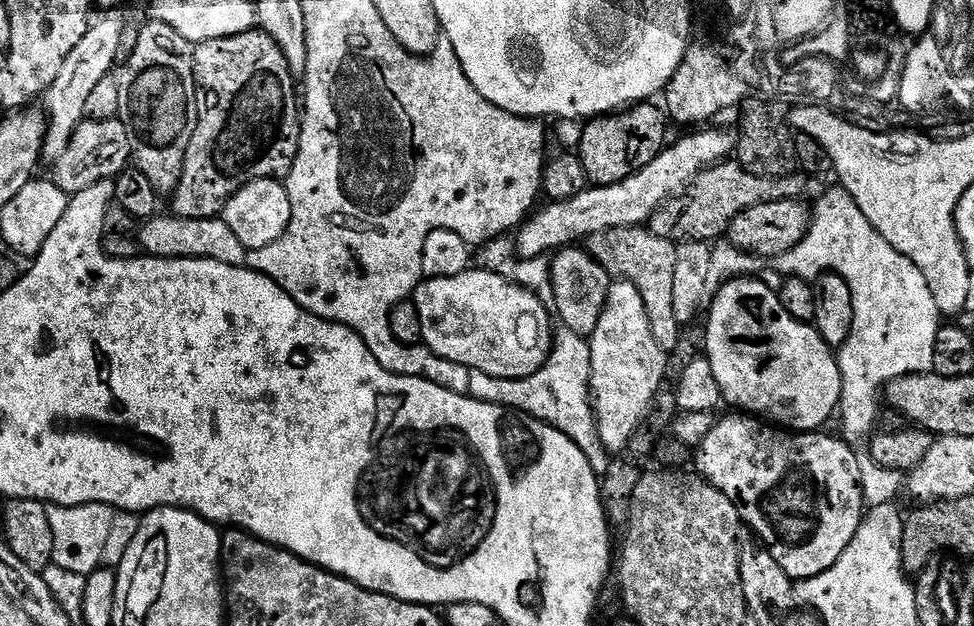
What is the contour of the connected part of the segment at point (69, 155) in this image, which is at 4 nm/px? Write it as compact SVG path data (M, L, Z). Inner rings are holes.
M119 118L112 120L85 119L74 130L70 146L66 146L66 154L54 162L56 168L50 172L51 179L63 192L69 194L84 194L95 184L103 180L111 181L120 175L130 164L130 149L128 147L128 128Z

